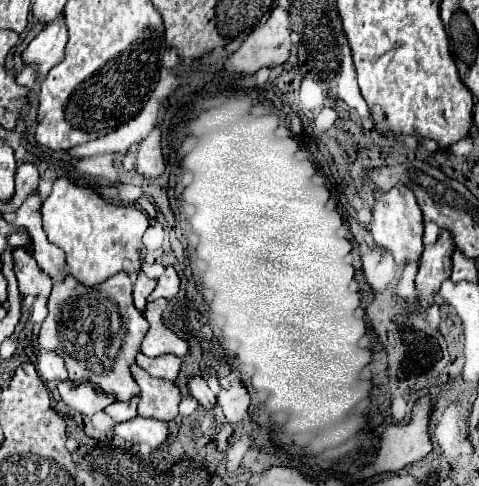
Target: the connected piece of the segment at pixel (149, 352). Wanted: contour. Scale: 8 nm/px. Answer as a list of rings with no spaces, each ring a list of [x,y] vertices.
[[[157,299],[153,303],[147,303],[147,309],[141,311],[149,323],[149,331],[141,343],[141,353],[147,357],[159,357],[165,353],[183,357],[189,349],[185,339],[181,339],[177,333],[173,333],[163,325],[161,315],[165,307],[167,307],[167,299]]]

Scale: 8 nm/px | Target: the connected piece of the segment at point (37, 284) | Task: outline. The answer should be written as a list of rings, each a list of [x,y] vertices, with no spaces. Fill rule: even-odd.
[[[15,249],[13,251],[13,271],[15,277],[19,281],[19,291],[21,295],[43,295],[49,297],[51,293],[51,279],[47,277],[47,273],[43,273],[37,265],[37,261],[33,259],[31,253],[27,253],[25,249]]]

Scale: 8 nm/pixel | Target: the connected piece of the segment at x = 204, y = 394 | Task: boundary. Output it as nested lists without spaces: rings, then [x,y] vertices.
[[[191,375],[187,379],[187,387],[191,391],[191,395],[205,407],[205,409],[211,409],[215,403],[217,403],[217,395],[205,385],[205,381],[199,377],[199,375]]]

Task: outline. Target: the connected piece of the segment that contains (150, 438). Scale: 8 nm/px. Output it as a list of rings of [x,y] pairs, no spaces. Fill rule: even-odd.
[[[135,417],[125,423],[117,423],[113,429],[119,437],[135,443],[149,443],[153,449],[157,449],[167,439],[167,423],[159,419],[145,419]]]

